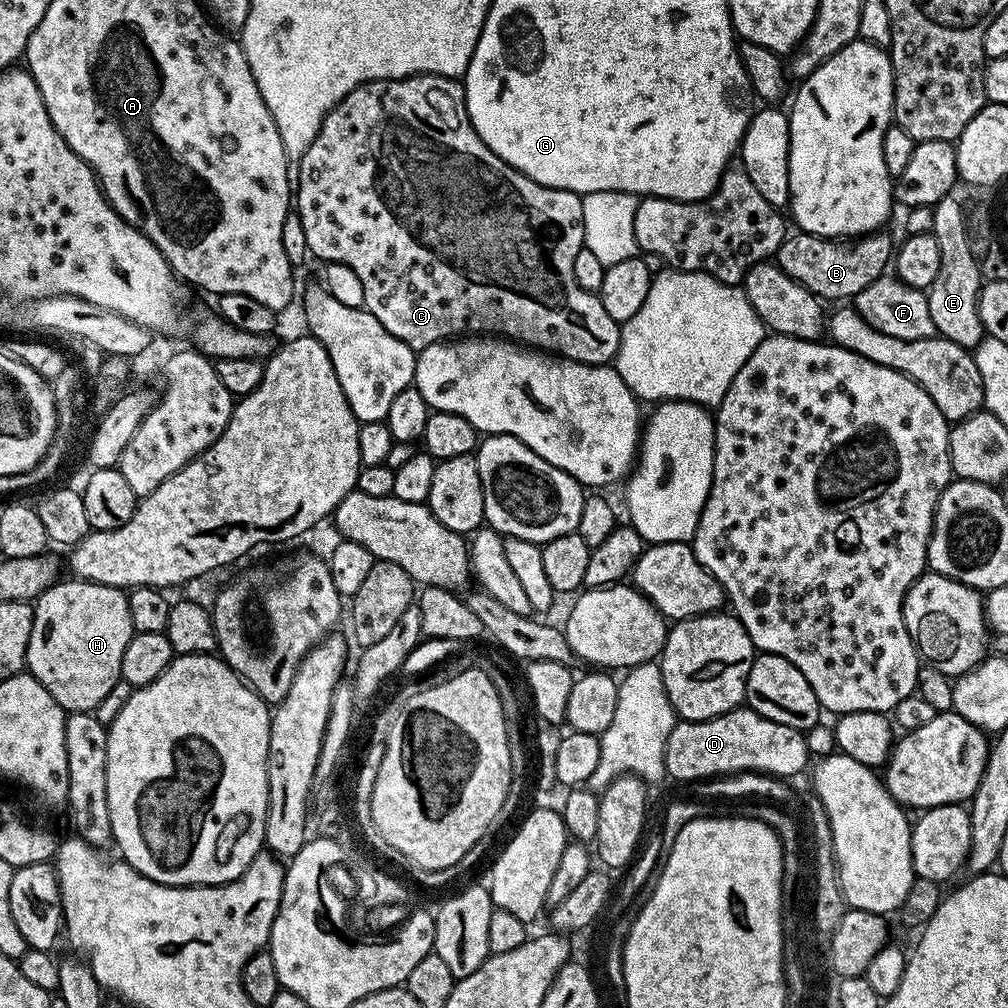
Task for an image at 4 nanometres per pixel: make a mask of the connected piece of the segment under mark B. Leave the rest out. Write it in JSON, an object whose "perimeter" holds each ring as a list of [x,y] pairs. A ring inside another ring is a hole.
{"perimeter":[[[877,230],[859,238],[836,238],[809,236],[807,234],[785,235],[782,246],[774,257],[774,263],[794,282],[806,286],[821,301],[851,301],[859,292],[866,290],[870,282],[889,271],[894,260],[894,243],[887,231]]]}

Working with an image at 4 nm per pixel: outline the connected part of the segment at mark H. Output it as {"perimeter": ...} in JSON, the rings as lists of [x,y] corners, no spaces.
{"perimeter":[[[64,578],[34,601],[26,668],[61,708],[69,713],[92,712],[121,680],[122,654],[133,635],[125,589]]]}

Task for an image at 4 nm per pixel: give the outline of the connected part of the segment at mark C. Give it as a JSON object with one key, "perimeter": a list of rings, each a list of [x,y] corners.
{"perimeter":[[[421,74],[408,76],[405,80],[372,80],[369,84],[363,84],[350,90],[350,94],[346,94],[346,98],[342,98],[342,102],[338,102],[328,111],[314,142],[310,142],[310,150],[306,150],[300,160],[300,174],[294,180],[294,212],[295,215],[296,212],[300,215],[300,228],[304,231],[304,240],[308,243],[309,250],[320,260],[333,260],[336,264],[345,264],[356,275],[356,280],[360,283],[360,292],[364,295],[363,307],[367,308],[370,314],[374,314],[374,318],[378,318],[378,322],[382,322],[382,326],[386,326],[386,330],[390,330],[390,334],[394,334],[394,338],[406,342],[406,346],[410,346],[413,350],[419,350],[431,344],[448,342],[453,338],[463,337],[465,334],[491,334],[493,337],[510,339],[513,343],[529,346],[539,351],[547,351],[563,359],[577,361],[579,364],[604,366],[616,359],[616,351],[620,345],[621,325],[610,314],[606,313],[606,308],[602,306],[599,295],[582,290],[574,279],[574,258],[578,258],[578,250],[584,247],[585,238],[584,202],[581,193],[542,186],[526,174],[522,174],[514,166],[502,162],[502,158],[498,158],[498,154],[494,154],[494,150],[490,150],[490,146],[486,146],[486,142],[482,142],[482,138],[478,138],[478,134],[468,117],[464,101],[464,85],[459,79],[451,76]]]}

